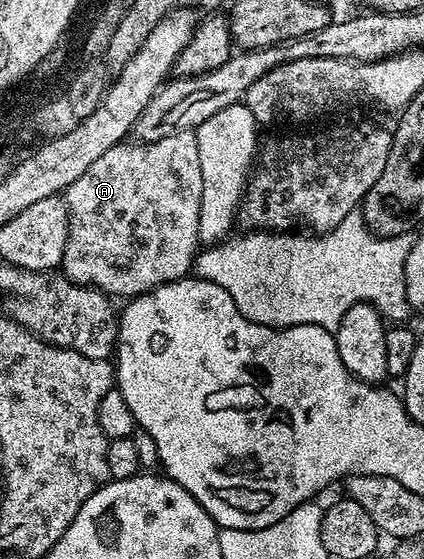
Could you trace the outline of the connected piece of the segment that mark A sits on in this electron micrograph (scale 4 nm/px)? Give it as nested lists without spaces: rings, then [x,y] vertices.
[[[196,130],[176,131],[171,133],[171,137],[159,137],[159,141],[150,143],[136,141],[116,143],[114,147],[107,149],[107,153],[103,153],[103,157],[98,157],[90,165],[87,173],[83,173],[83,177],[79,177],[79,181],[72,183],[63,192],[64,201],[69,206],[69,236],[67,245],[63,249],[60,270],[72,283],[81,283],[85,287],[97,287],[110,297],[142,295],[144,291],[154,291],[164,283],[186,278],[194,270],[195,256],[199,250],[199,205],[202,197],[203,173],[199,169],[199,145],[197,144]]]

